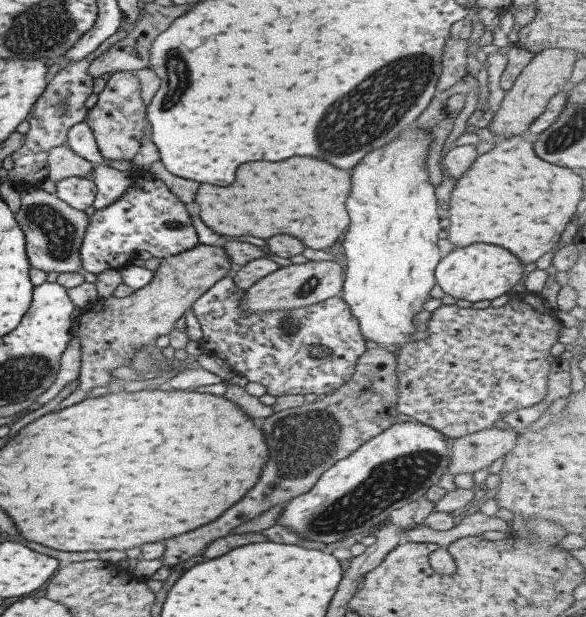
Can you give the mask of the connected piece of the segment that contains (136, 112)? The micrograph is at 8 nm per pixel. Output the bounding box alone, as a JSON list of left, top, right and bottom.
[85,71,148,161]

